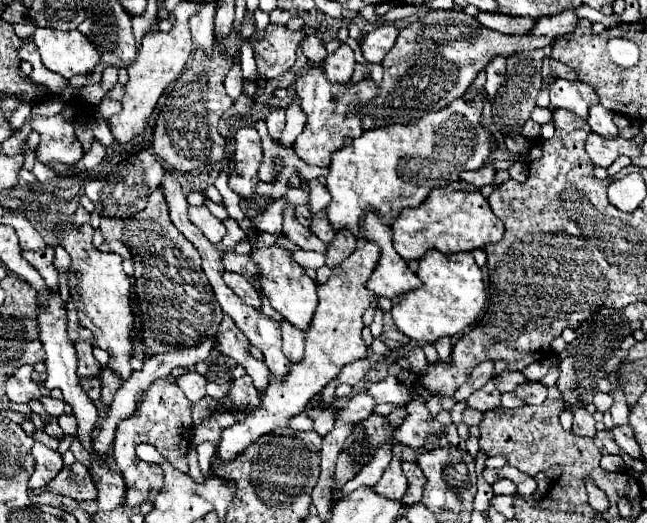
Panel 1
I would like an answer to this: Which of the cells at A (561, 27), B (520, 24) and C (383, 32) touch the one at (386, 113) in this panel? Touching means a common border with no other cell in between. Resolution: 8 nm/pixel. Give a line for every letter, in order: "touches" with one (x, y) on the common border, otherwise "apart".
A: touches (544, 35)
B: touches (499, 31)
C: touches (392, 46)

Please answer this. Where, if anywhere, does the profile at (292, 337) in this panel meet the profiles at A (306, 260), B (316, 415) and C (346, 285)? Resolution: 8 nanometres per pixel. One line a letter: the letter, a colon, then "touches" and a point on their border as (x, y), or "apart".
A: apart
B: apart
C: touches (304, 351)

